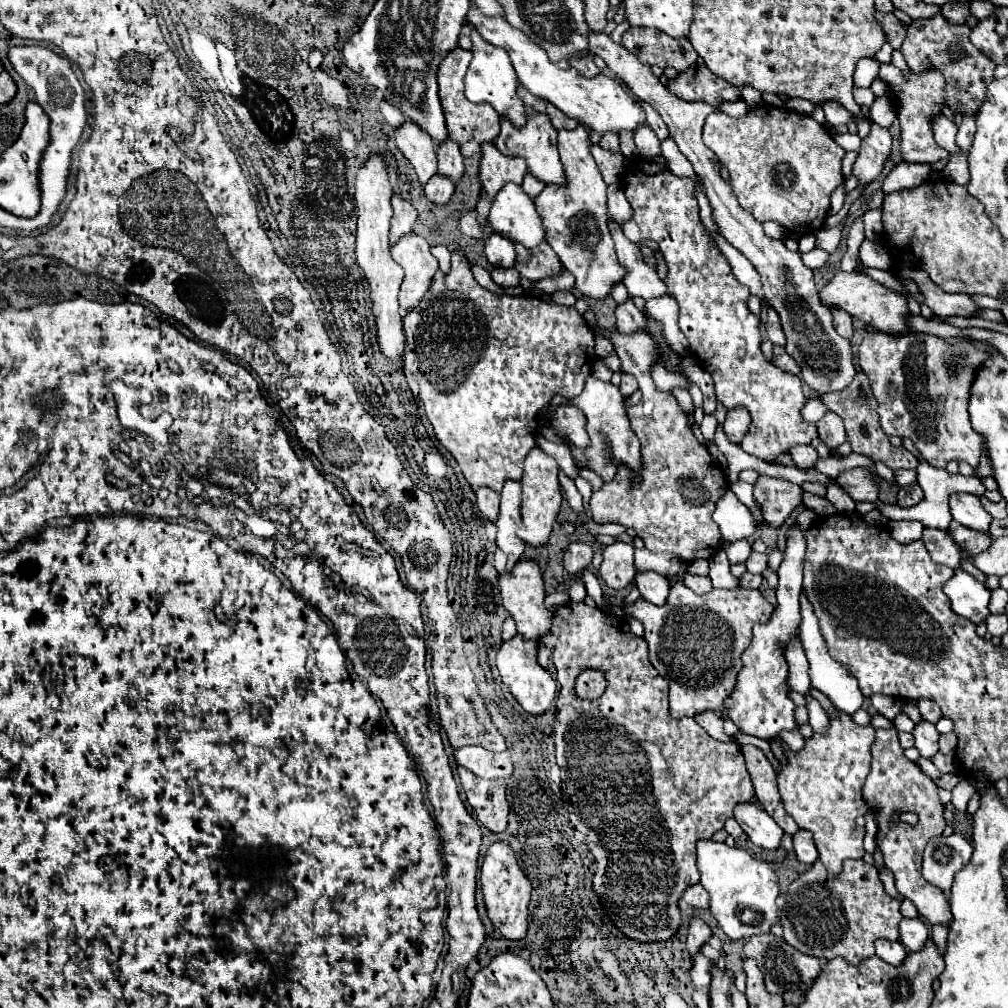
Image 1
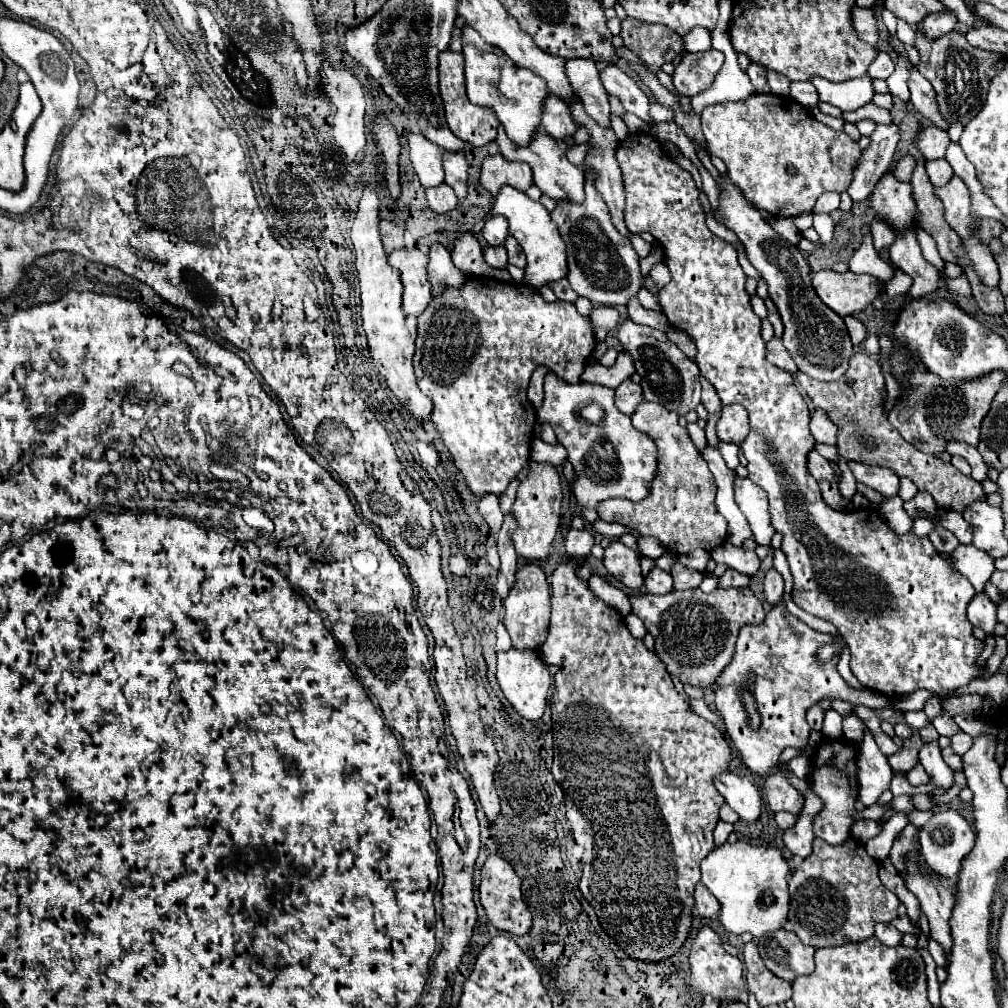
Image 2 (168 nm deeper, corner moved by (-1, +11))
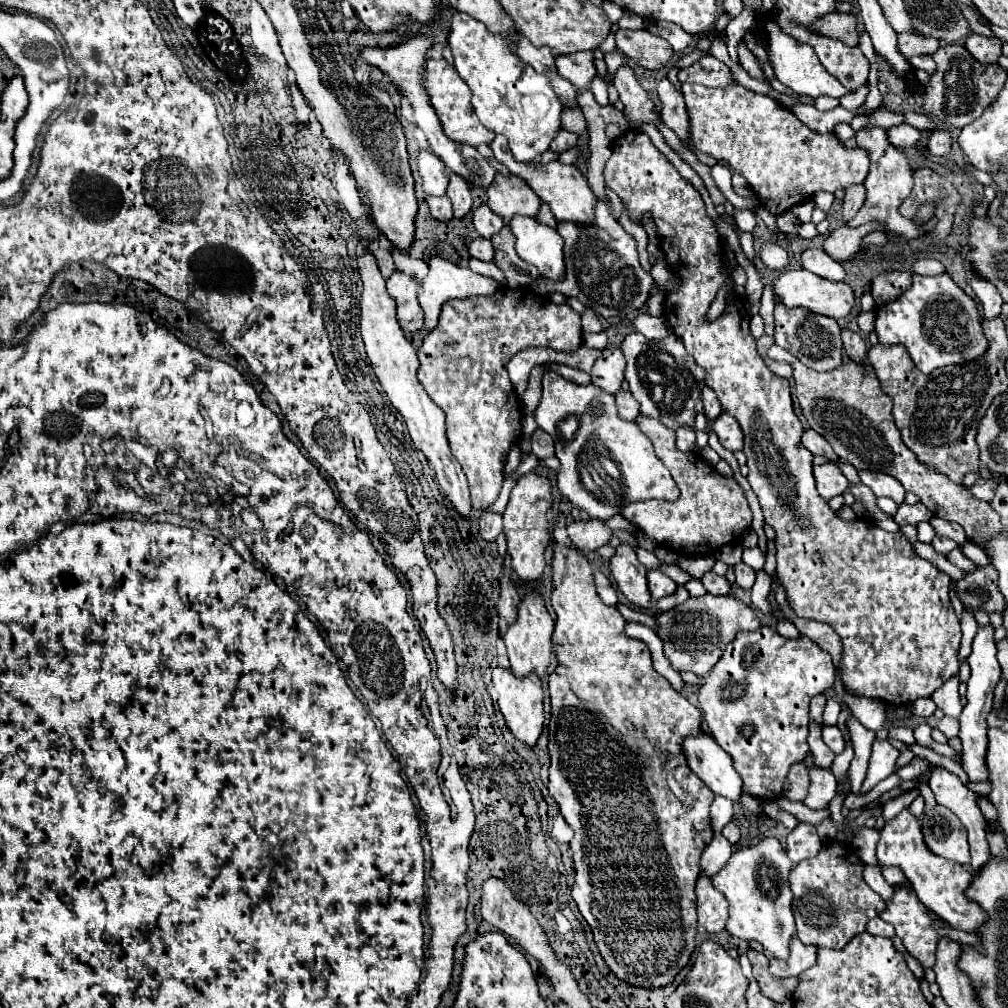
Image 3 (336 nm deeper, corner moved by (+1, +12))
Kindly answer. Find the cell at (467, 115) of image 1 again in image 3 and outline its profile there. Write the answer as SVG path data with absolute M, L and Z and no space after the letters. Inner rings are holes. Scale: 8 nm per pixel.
M445 58L427 62L425 76L423 76L423 88L429 96L429 104L433 106L435 114L439 116L439 122L441 122L443 132L447 134L447 138L451 138L455 142L461 142L461 144L471 144L471 146L489 144L495 138L495 132L485 128L473 112L471 90L467 86L467 82L457 74L457 70L453 66L449 66L445 62Z

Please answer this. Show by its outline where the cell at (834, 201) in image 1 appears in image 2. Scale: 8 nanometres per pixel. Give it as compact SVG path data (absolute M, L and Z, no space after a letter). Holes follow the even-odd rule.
M823 193L823 195L817 199L813 211L815 211L815 213L817 213L817 211L831 213L831 211L835 211L837 207L839 207L839 193Z

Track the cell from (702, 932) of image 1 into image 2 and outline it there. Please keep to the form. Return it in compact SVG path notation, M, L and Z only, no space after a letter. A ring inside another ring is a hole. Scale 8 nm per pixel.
M703 925L697 931L693 947L691 947L691 953L689 953L689 963L691 963L691 987L693 987L695 995L703 997L703 995L709 993L719 1003L741 999L741 995L745 991L745 983L741 981L743 965L741 965L741 961L737 957L725 953L719 935L711 927Z

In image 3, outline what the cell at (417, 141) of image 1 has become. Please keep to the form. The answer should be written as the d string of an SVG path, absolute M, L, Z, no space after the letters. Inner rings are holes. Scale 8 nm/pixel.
M419 152L417 158L419 174L423 178L423 190L431 196L443 196L449 184L449 170L447 166L431 152Z

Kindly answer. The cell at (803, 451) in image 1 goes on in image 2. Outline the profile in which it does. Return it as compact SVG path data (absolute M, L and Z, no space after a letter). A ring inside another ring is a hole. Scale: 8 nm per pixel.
M811 449L807 453L807 469L811 471L811 475L819 481L819 479L827 479L827 481L835 481L835 471L831 467L831 463L821 457L815 449Z

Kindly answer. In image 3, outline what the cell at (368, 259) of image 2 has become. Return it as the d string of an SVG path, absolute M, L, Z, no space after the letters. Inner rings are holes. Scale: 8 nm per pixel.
M365 252L359 258L357 274L363 274L361 276L363 292L361 292L359 314L361 314L361 336L363 336L371 366L379 378L383 390L387 392L391 404L405 418L413 446L417 450L421 450L425 454L425 458L433 464L435 478L439 482L441 492L449 498L453 508L463 518L469 520L469 516L471 516L469 486L467 486L467 478L461 470L461 464L453 458L453 454L449 450L447 436L445 436L445 414L443 414L443 410L439 410L439 406L433 404L433 400L429 398L429 394L425 392L425 388L417 380L417 368L419 368L417 350L411 346L411 342L401 332L401 326L395 318L395 302L387 294L386 282L381 276L375 258L369 252Z

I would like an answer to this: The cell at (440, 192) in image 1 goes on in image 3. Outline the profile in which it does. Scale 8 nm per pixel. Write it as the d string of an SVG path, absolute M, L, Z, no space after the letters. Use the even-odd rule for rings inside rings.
M429 196L427 198L427 204L431 208L431 216L435 220L441 220L441 222L447 222L453 218L453 212L451 212L451 202L447 196Z

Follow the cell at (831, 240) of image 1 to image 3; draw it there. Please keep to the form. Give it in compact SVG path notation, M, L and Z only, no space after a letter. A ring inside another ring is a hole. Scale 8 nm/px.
M820 191L813 196L813 201L816 206L821 208L824 212L828 212L833 205L835 196L833 193ZM815 197L815 198L814 198Z

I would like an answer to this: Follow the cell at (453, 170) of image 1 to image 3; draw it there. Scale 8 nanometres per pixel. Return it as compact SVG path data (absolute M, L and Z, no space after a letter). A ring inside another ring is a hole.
M451 174L451 182L449 182L449 188L447 188L447 196L449 196L451 204L453 204L453 216L457 220L465 218L471 212L473 198L469 194L469 184L461 176Z

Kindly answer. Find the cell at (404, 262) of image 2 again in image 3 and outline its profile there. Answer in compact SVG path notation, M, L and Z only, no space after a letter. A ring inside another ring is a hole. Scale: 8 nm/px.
M395 272L387 280L387 292L397 302L397 320L403 332L419 332L423 328L423 310L417 302L417 282L403 272Z

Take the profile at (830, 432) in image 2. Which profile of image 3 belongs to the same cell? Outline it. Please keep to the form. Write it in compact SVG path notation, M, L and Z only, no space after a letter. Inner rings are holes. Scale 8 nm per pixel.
M811 428L803 434L801 444L803 444L811 454L815 454L815 456L825 456L829 462L837 462L837 460L839 460L837 454L833 452L833 448L829 446L829 442L827 442L821 434L817 434L815 430L811 430Z

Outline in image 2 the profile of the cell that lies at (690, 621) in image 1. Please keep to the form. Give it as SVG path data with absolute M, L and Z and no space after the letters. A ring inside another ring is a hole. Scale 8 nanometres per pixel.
M717 587L713 593L703 593L701 589L671 591L667 595L639 593L631 595L629 601L633 613L655 637L655 655L665 663L667 671L683 685L697 689L711 687L731 663L739 629L765 619L765 609L749 587Z

